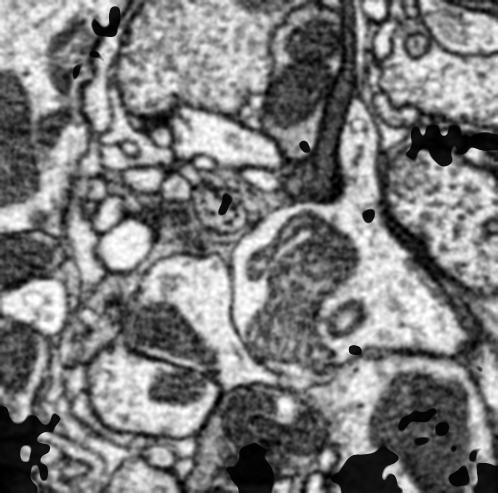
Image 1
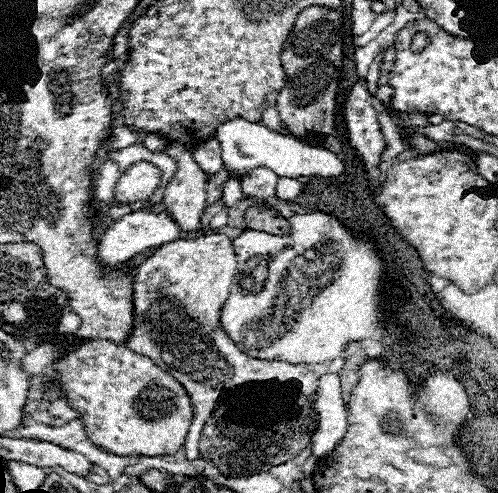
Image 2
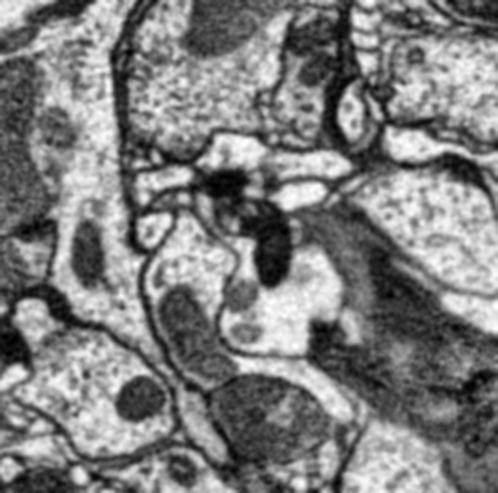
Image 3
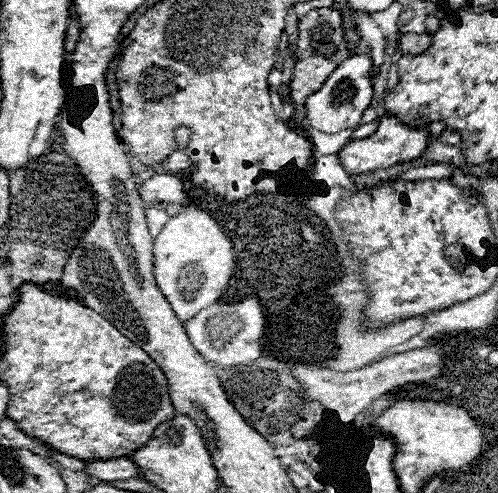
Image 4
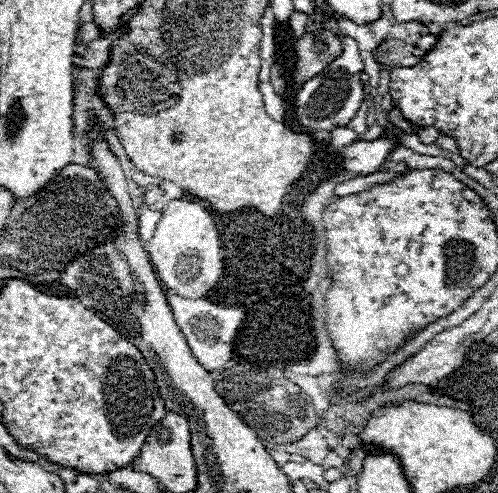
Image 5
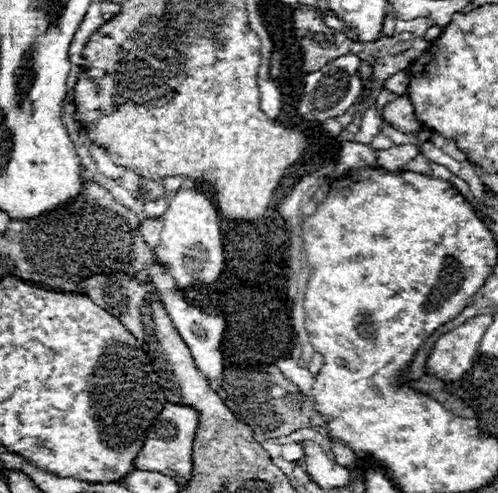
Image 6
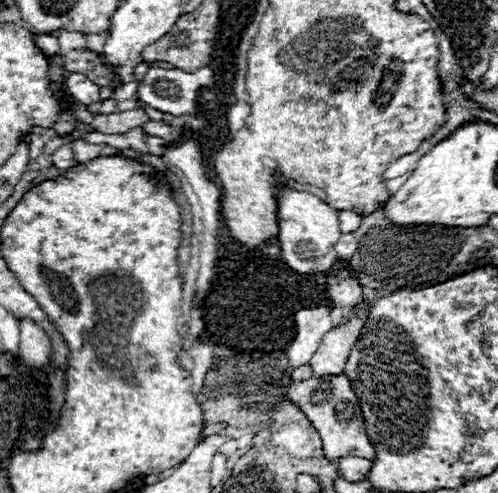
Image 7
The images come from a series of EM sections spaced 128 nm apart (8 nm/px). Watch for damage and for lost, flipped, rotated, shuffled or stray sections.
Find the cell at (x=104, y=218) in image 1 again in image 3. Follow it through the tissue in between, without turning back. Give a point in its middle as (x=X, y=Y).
(x=145, y=187)

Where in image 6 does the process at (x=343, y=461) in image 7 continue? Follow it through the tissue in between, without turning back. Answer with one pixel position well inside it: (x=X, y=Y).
(x=152, y=486)

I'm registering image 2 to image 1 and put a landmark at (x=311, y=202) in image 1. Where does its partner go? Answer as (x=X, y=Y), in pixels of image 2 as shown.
(x=321, y=202)

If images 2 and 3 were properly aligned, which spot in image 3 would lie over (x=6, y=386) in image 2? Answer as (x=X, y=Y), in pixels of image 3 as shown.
(x=0, y=390)

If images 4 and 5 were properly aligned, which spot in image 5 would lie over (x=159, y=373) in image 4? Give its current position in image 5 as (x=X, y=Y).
(x=155, y=374)

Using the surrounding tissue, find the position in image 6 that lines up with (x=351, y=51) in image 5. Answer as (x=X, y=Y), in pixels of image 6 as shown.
(x=355, y=48)

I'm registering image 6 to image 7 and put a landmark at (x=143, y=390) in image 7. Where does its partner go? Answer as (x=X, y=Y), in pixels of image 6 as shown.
(x=357, y=384)

